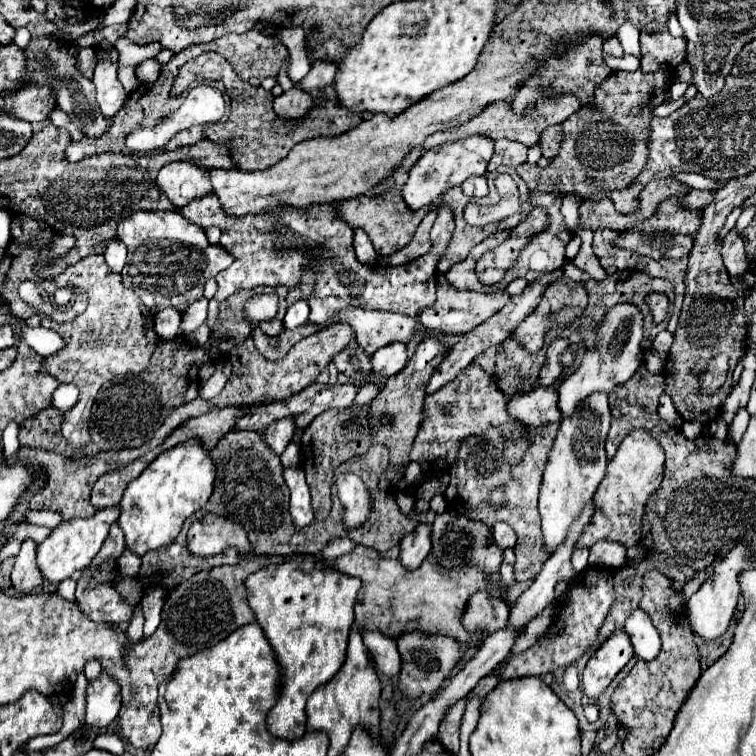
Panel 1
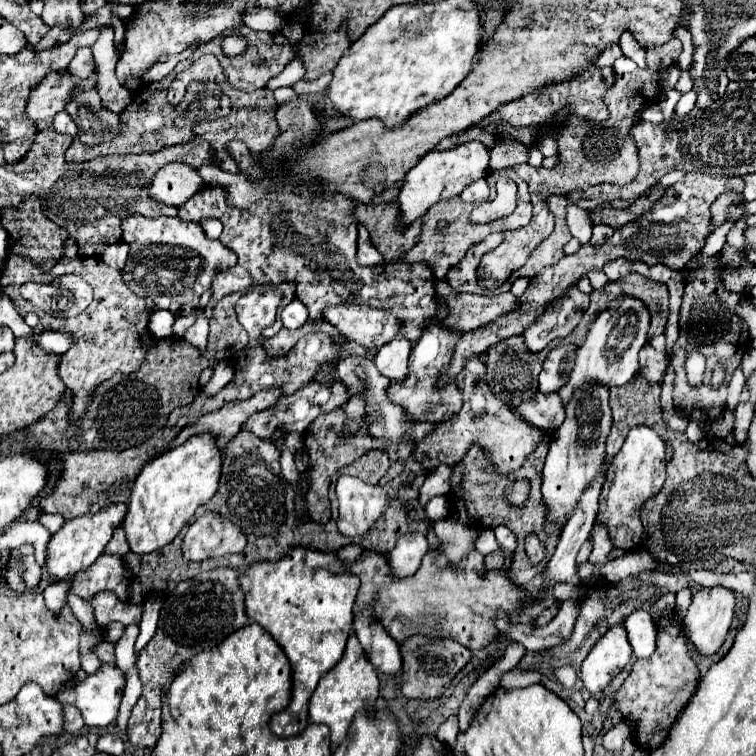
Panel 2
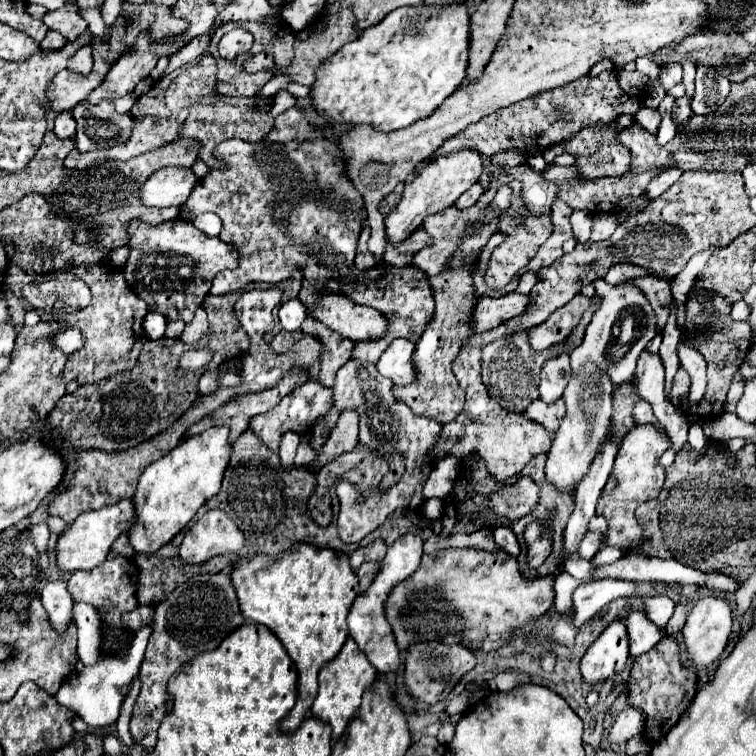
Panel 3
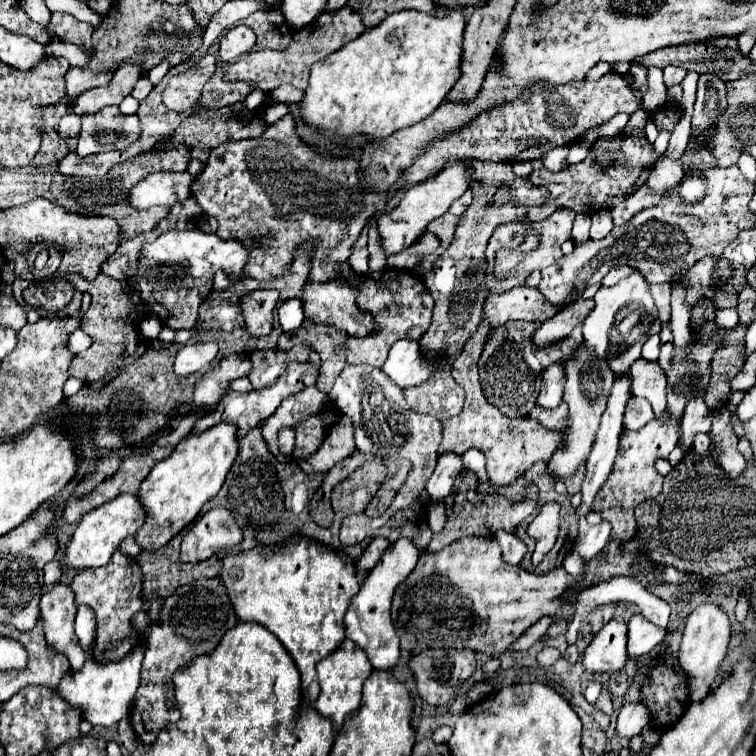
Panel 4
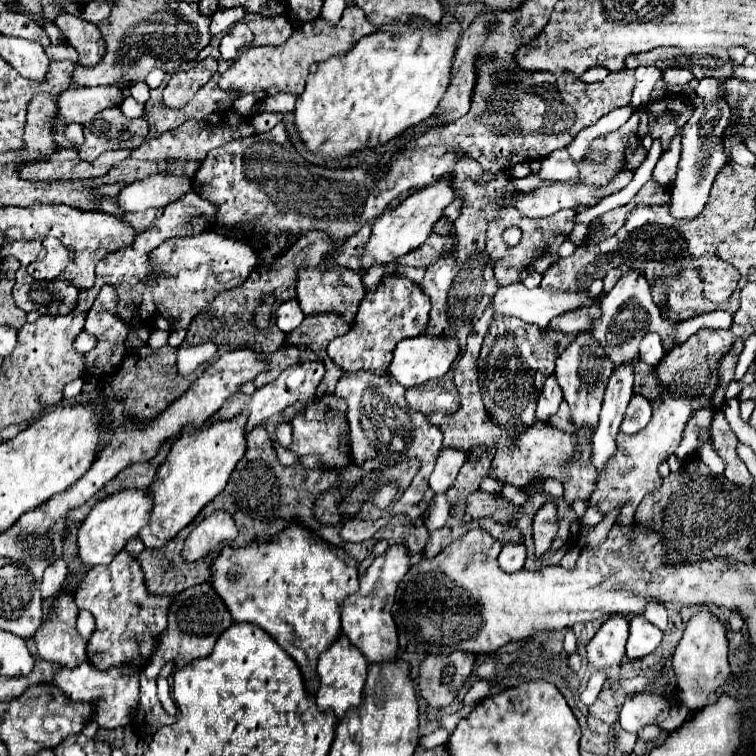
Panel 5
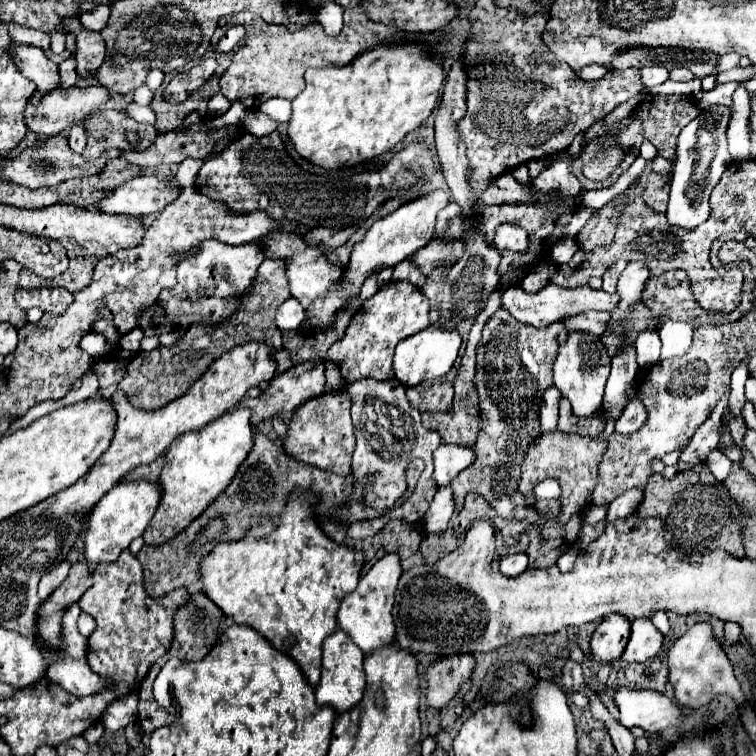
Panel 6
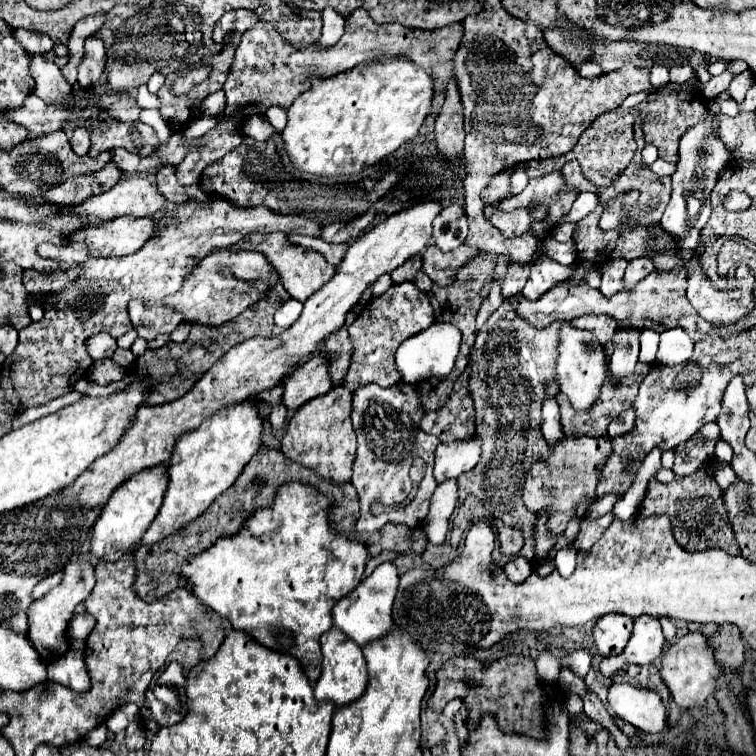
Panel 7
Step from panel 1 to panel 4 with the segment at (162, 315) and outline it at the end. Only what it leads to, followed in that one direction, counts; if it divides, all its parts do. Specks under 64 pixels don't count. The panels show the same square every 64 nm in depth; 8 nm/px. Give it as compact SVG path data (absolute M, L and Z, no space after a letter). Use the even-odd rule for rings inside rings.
M156 316L144 318L144 320L140 322L140 332L142 332L142 336L148 338L148 340L154 340L160 330L162 330L162 322L160 322Z

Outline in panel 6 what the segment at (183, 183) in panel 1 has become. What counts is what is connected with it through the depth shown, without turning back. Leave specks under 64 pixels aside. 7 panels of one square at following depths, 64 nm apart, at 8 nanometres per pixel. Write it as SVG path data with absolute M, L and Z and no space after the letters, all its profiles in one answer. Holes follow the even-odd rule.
M138 176L132 178L102 200L94 204L96 210L104 214L130 214L130 216L148 216L164 210L178 198L176 186L156 176Z

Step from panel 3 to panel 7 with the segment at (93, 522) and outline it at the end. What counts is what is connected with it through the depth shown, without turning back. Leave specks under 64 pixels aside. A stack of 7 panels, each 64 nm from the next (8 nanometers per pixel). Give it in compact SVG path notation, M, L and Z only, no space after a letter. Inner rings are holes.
M160 464L160 466L152 466L150 470L138 472L136 476L126 480L120 488L116 488L116 492L110 496L100 518L94 524L92 554L96 558L114 562L120 560L124 552L132 550L132 546L142 540L144 532L156 518L162 506L162 496L166 492L166 486L168 486L168 464Z

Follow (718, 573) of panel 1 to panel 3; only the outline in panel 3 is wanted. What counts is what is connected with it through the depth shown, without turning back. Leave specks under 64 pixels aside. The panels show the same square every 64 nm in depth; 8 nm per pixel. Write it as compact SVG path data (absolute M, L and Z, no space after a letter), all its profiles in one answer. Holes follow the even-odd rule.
M702 596L694 604L694 608L690 610L688 620L686 620L684 628L682 628L682 634L684 634L688 660L694 664L696 674L698 674L698 690L708 684L708 668L724 652L730 632L732 632L732 610L730 610L730 604L726 600L716 598L716 596Z

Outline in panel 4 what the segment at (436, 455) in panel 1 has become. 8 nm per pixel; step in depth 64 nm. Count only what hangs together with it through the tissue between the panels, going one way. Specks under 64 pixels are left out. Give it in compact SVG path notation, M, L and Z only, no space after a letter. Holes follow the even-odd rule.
M482 320L478 330L472 334L472 338L466 342L462 354L452 362L452 376L454 380L460 380L465 387L466 399L464 408L458 416L452 416L448 420L442 420L444 428L444 440L440 446L440 454L444 452L456 452L464 454L470 448L478 448L480 452L486 454L486 470L490 482L498 486L508 486L516 478L524 476L524 472L534 464L544 460L548 464L548 458L552 458L552 452L560 448L562 432L548 430L544 424L532 418L522 418L522 420L510 420L504 414L500 414L494 406L490 406L482 394L480 380L478 380L478 358L482 352L482 346L488 338L488 320Z

